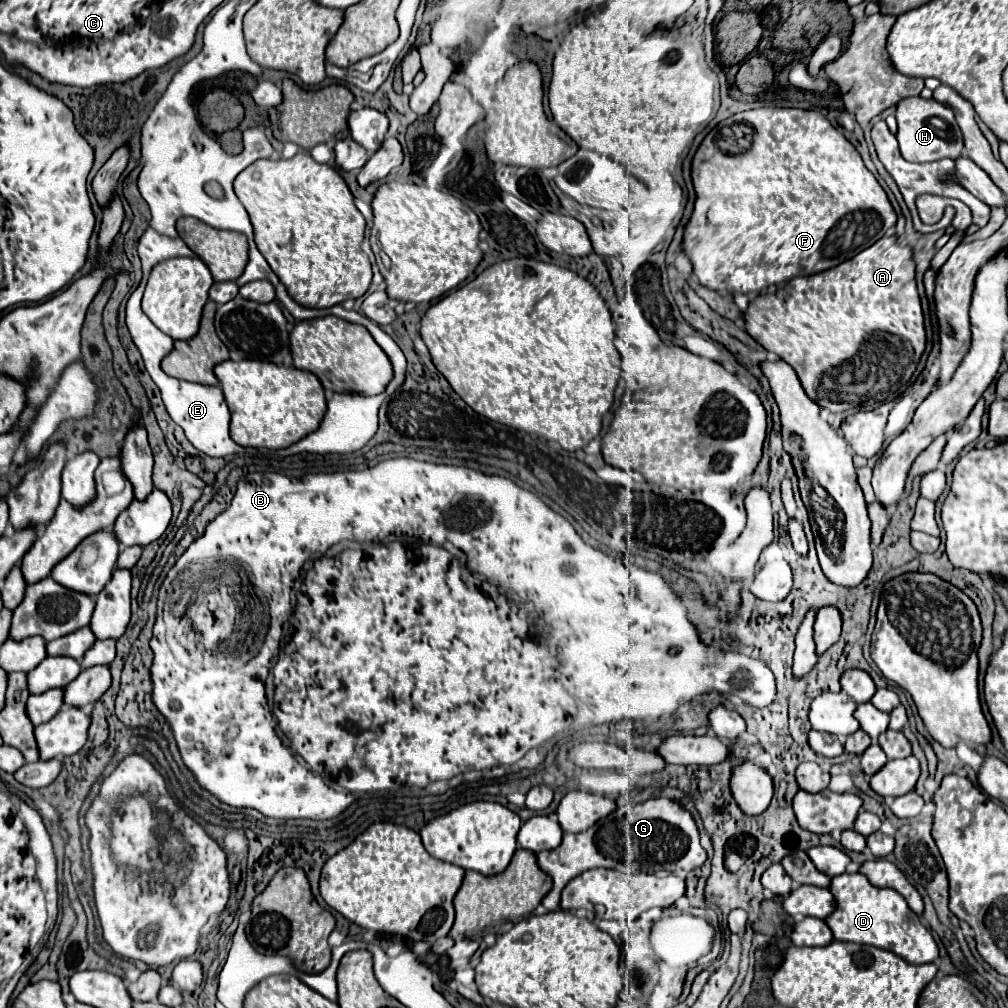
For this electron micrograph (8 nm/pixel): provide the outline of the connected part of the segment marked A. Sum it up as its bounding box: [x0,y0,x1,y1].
[744,236,926,412]

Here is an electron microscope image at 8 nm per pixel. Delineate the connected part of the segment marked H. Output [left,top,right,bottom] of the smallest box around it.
[896,96,964,162]

